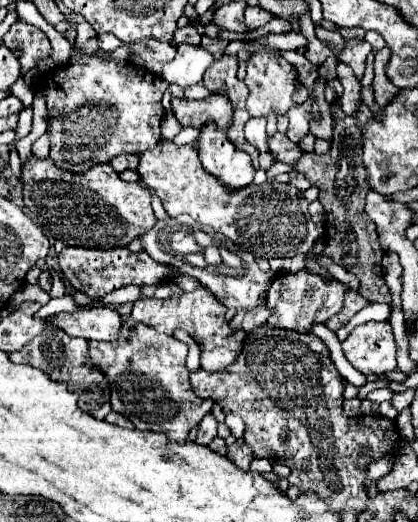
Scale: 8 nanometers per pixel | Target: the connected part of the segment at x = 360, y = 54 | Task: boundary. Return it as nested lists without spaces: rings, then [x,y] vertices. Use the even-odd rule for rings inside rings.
[[[363,43],[363,45],[355,47],[355,49],[343,49],[341,55],[339,55],[339,61],[345,63],[345,65],[351,65],[355,77],[361,79],[363,77],[363,69],[365,69],[365,59],[367,59],[369,51],[371,49],[369,49],[367,43]]]

